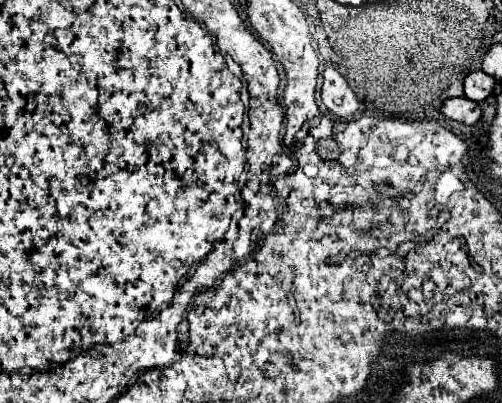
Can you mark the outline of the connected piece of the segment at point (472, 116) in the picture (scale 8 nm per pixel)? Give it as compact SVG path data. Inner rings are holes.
M465 96L445 100L441 112L443 112L443 116L447 116L451 120L459 120L463 124L477 124L483 116L481 106L469 98L465 98Z

